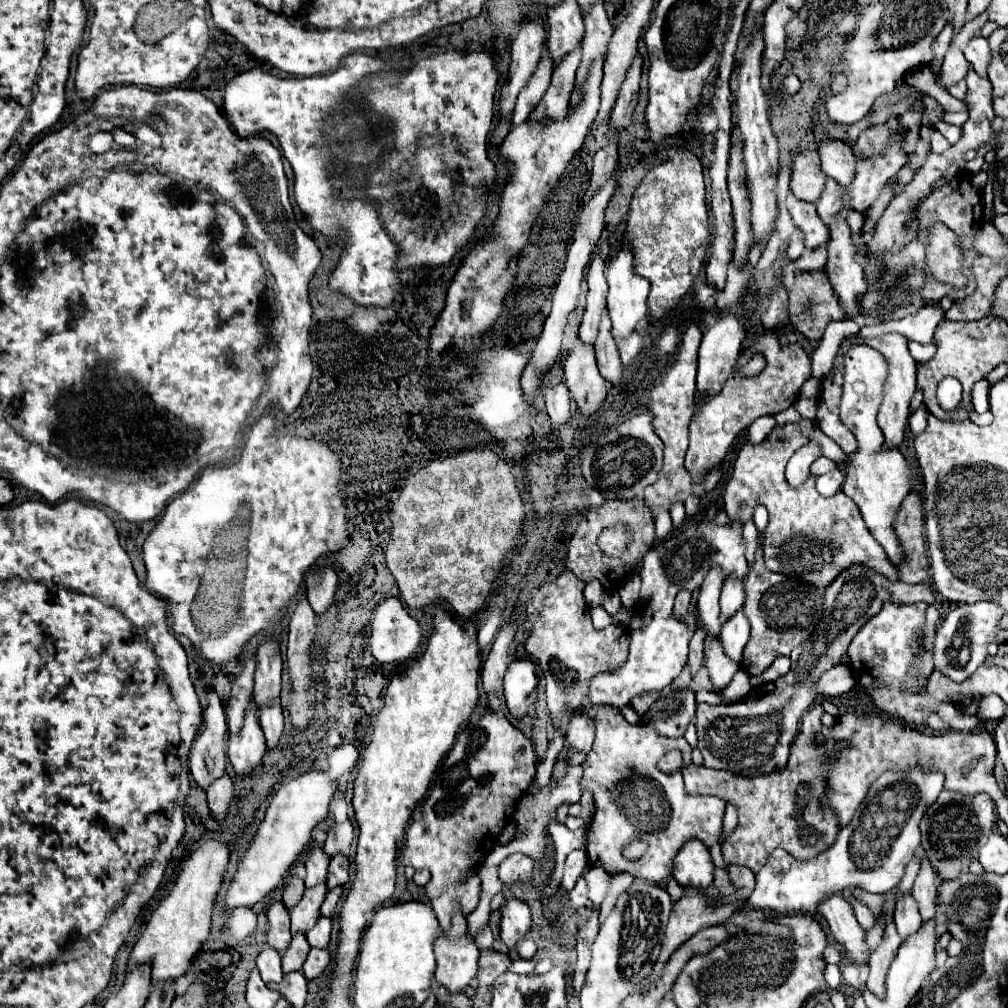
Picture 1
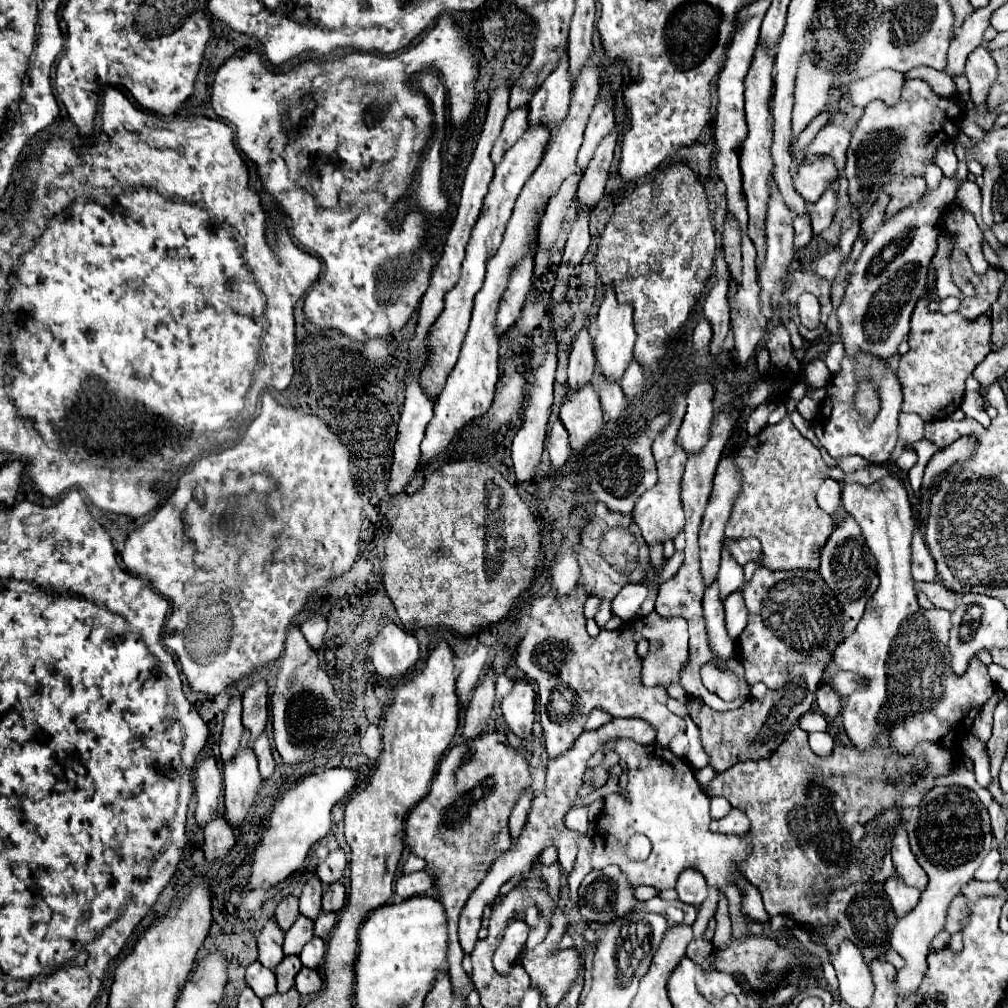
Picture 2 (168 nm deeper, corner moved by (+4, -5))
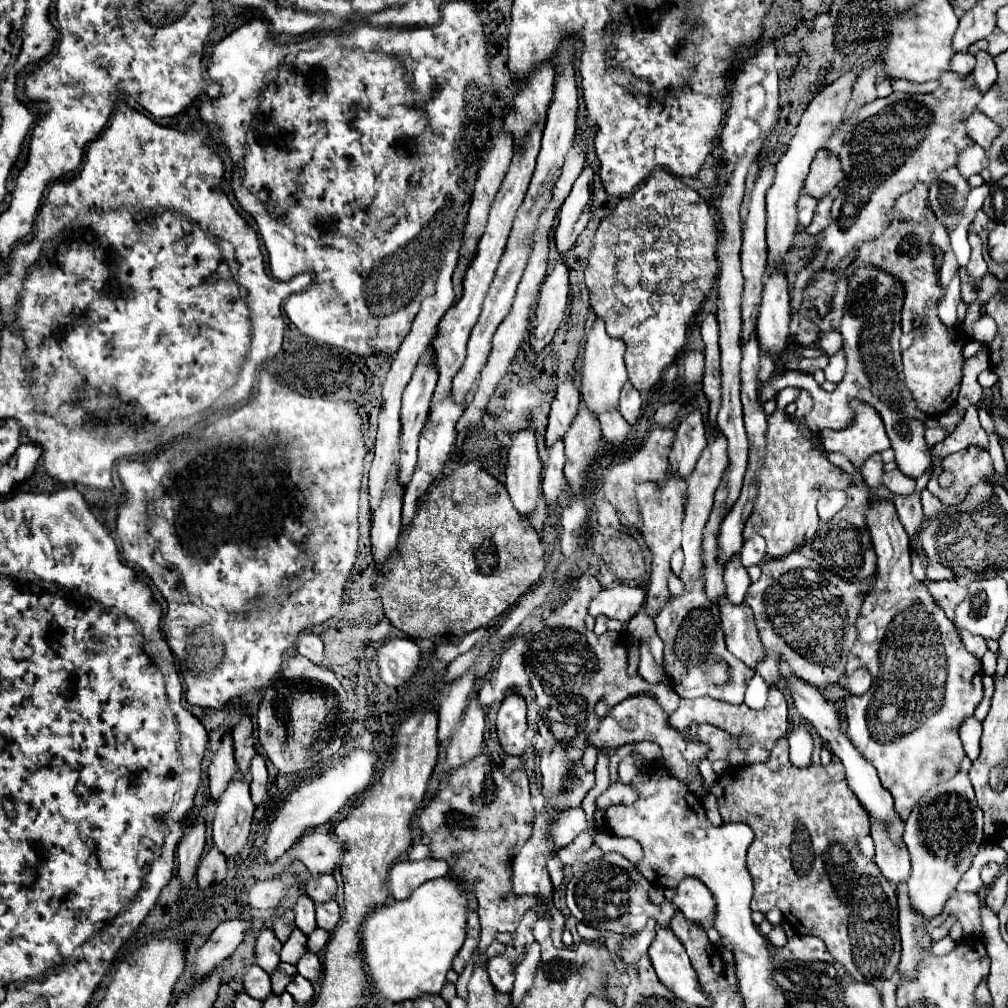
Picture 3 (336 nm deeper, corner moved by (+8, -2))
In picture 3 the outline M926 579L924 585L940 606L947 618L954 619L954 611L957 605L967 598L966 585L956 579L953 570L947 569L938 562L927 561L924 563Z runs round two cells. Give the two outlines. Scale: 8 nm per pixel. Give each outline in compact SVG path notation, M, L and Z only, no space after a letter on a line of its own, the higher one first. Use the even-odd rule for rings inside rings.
M927 561L924 563L926 580L950 580L956 579L953 570L947 569L943 564L939 564L938 562Z
M925 579L924 585L927 587L928 593L934 598L935 603L943 609L947 618L953 620L956 606L964 598L967 598L967 584L962 584L957 579L941 581Z

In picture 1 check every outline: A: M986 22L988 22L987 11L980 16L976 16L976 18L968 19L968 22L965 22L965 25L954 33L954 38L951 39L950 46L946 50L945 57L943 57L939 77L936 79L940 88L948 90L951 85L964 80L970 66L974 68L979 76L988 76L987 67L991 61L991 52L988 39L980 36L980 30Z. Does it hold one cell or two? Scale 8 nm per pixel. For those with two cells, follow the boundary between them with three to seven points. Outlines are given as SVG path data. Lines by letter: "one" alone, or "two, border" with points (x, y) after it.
A: two, border (979, 35), (973, 35), (963, 49), (964, 57), (971, 65)

